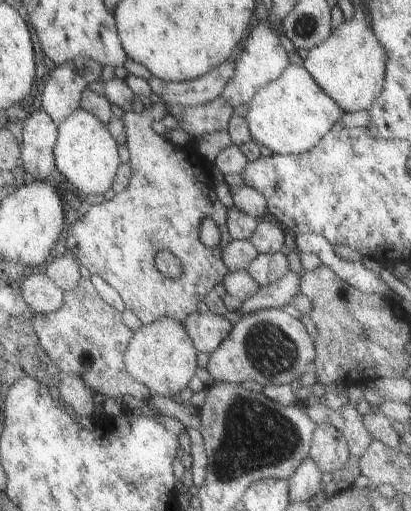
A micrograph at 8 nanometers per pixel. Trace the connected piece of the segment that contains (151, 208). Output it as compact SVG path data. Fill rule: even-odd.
M216 96L212 101L198 106L178 106L160 101L154 103L150 109L152 111L142 110L140 113L123 111L120 117L126 135L124 144L128 151L128 167L131 173L128 185L112 199L90 206L74 223L68 223L64 243L66 254L74 257L90 274L98 275L107 283L110 292L116 291L125 309L134 313L140 323L146 325L160 317L168 317L176 323L181 323L188 315L197 312L198 303L203 301L203 297L214 285L221 283L229 272L221 260L222 249L231 238L225 226L227 207L222 205L214 194L215 184L211 174L213 164L198 153L197 138L206 133L226 129L232 108L228 103L224 103L222 97ZM160 115L172 115L176 119L178 127L188 133L186 145L173 145L170 140L153 131L151 124ZM202 219L212 219L218 227L220 241L216 247L206 247L200 243L198 229ZM158 251L170 251L180 261L182 273L178 277L168 279L154 269L154 253Z

